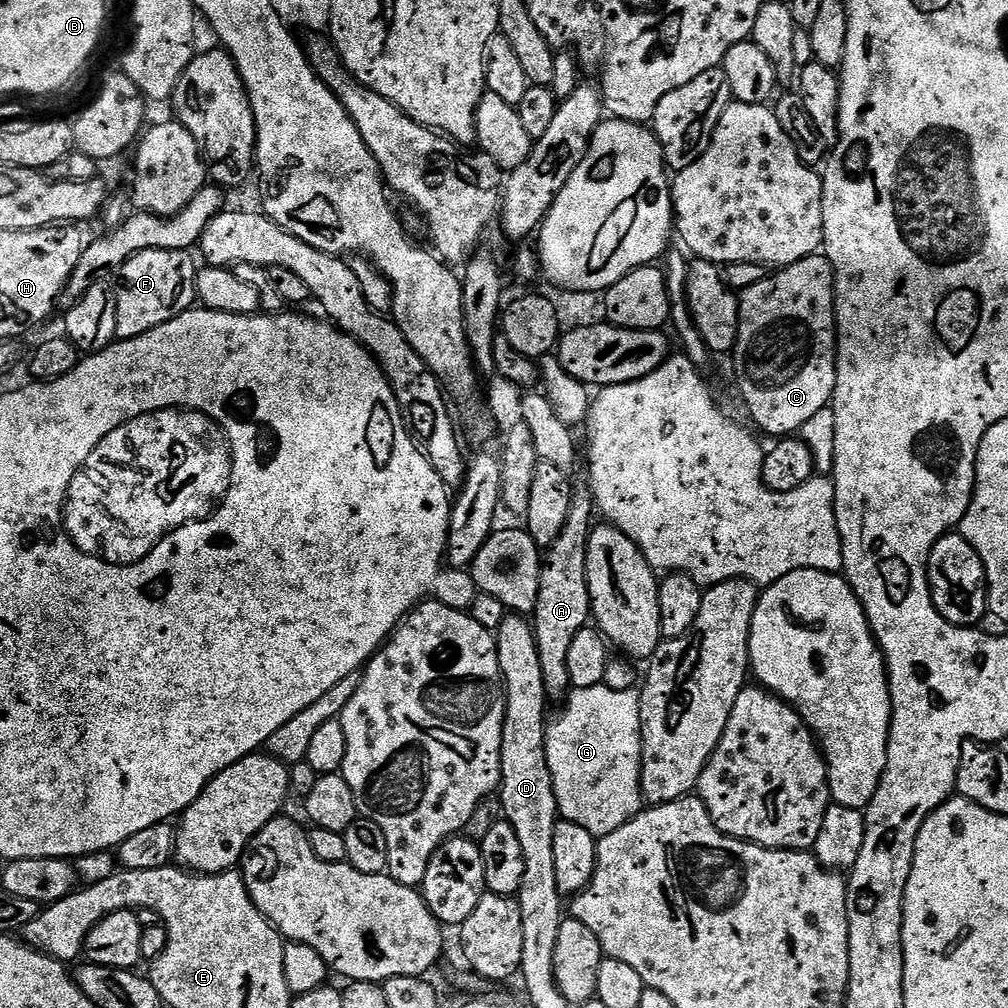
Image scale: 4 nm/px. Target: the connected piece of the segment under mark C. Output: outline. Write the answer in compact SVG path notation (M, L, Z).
M823 254L807 256L804 260L794 262L789 268L781 268L765 275L762 282L743 289L738 296L740 302L740 325L738 326L738 338L732 347L730 359L732 368L736 371L736 384L740 387L740 396L752 415L752 420L771 438L788 438L799 433L801 426L810 422L818 410L829 407L832 403L832 395L836 389L836 285L832 264Z

